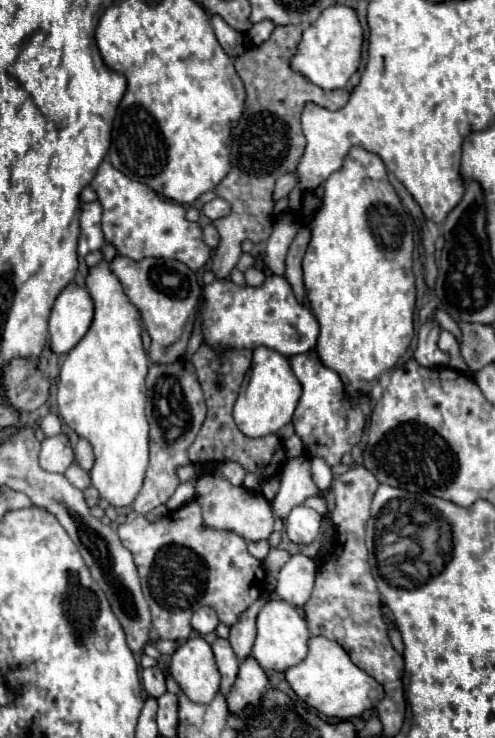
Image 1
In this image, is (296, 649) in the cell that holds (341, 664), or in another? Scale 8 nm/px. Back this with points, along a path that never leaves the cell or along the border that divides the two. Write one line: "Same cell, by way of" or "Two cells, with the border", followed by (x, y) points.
Two cells, with the border (285, 672), (289, 667), (299, 665), (307, 657), (309, 639), (312, 636)

